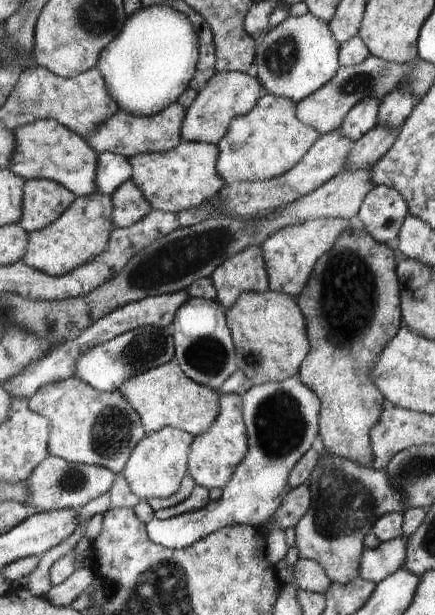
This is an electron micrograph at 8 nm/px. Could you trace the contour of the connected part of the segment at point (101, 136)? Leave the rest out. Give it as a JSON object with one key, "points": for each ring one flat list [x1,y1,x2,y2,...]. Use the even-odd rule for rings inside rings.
{"points":[[178,102,169,105,164,112,151,117,137,117,119,110,112,118,109,118,103,125,99,126,96,133,87,142,91,144,98,154,108,151,122,155,127,159,144,153,165,153,176,149,184,141,182,130,186,117,186,109]]}

